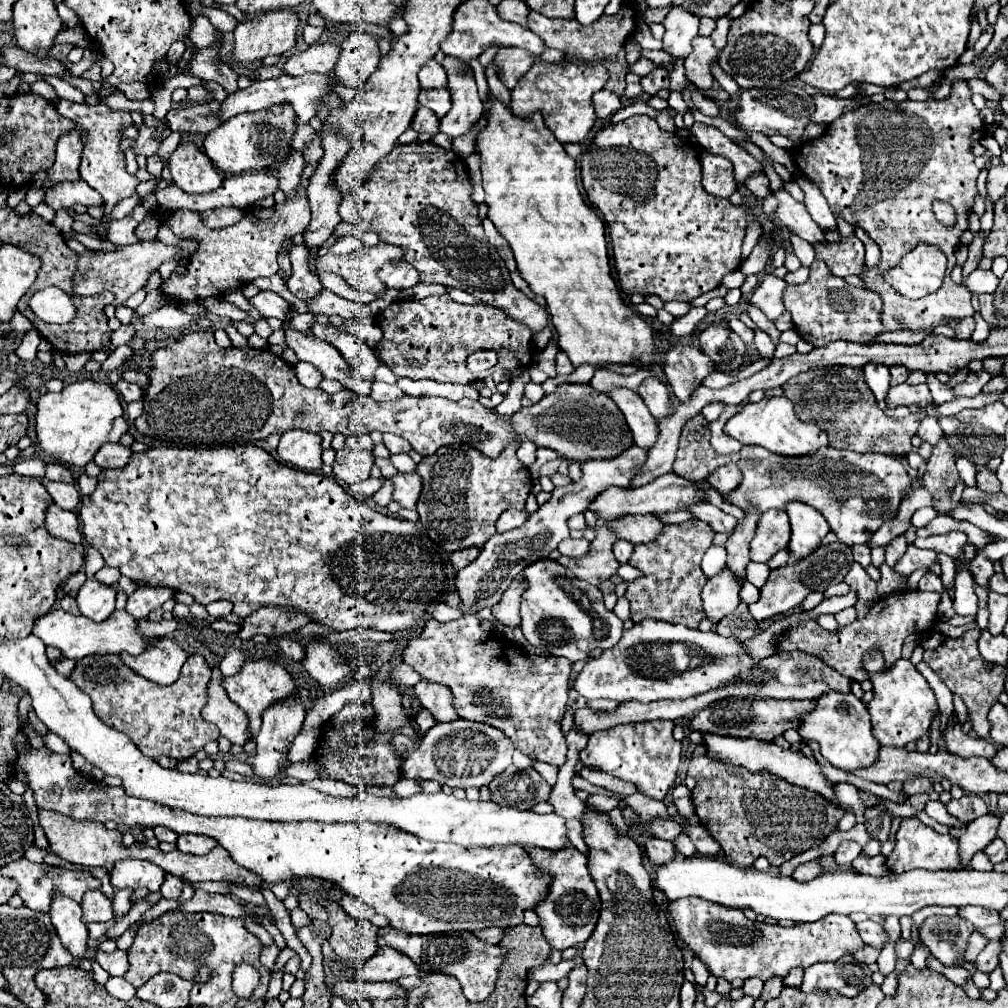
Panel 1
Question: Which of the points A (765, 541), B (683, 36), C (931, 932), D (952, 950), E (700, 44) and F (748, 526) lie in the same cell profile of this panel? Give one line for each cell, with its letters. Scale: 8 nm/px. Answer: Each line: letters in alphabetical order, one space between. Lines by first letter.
A
B
C D
E
F

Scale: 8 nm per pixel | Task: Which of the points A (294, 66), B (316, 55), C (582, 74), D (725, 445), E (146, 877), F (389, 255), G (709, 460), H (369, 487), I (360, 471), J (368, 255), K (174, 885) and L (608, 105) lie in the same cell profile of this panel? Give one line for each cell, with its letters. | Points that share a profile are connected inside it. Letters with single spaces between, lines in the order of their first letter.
A B
C
D
E
F J
G
H
I
K
L

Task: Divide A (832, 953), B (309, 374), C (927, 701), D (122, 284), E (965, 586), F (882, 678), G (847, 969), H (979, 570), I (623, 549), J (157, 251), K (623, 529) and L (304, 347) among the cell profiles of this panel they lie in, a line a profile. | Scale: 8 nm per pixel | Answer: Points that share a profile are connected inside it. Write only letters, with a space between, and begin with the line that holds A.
A
B
C F
D J
E
G
H
I
K
L

